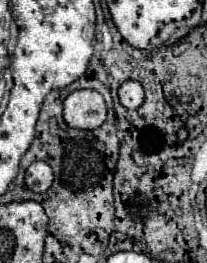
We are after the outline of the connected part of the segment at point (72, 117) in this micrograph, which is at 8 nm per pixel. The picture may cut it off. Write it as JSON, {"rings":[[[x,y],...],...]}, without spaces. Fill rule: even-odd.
{"rings":[[[75,90],[65,98],[63,116],[71,128],[95,130],[105,122],[107,106],[105,106],[105,100],[99,92]]]}

